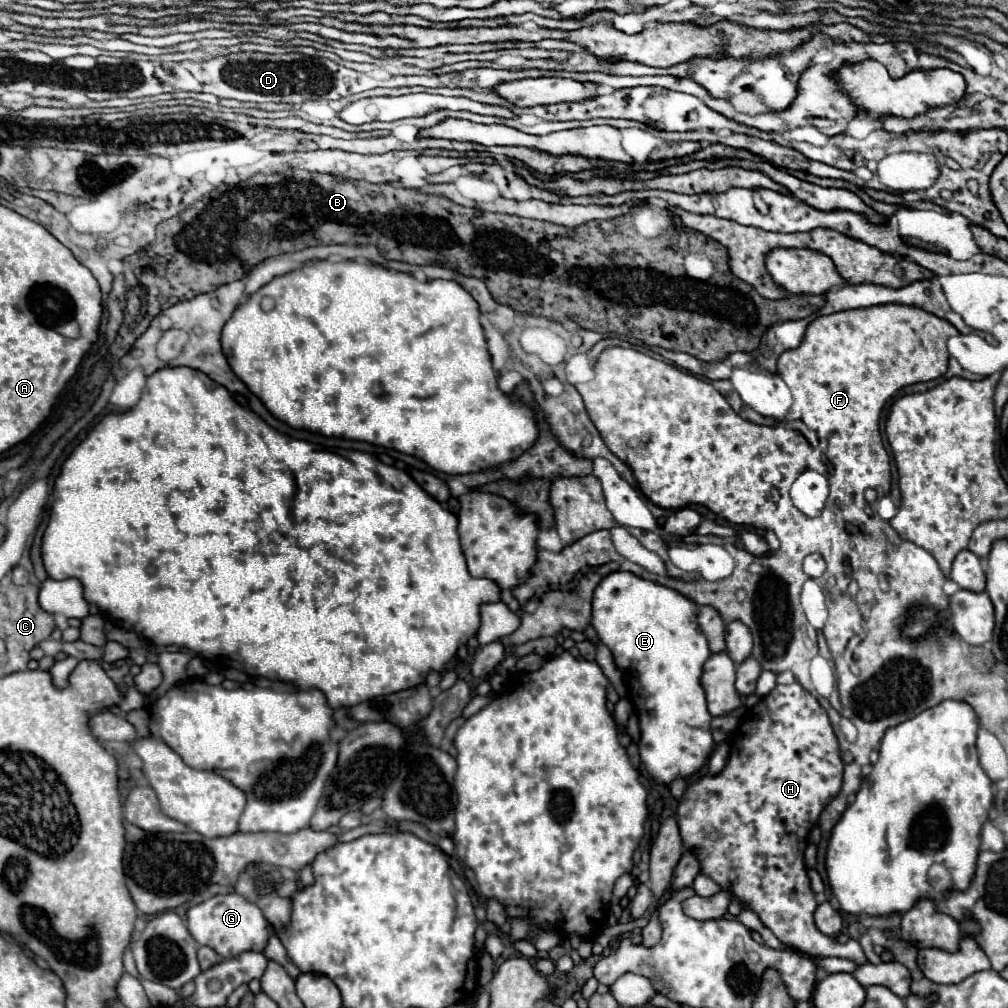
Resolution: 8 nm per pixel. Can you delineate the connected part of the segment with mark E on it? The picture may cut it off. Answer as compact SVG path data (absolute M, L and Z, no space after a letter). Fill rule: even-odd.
M611 573L595 589L591 625L611 649L617 669L637 689L641 727L639 753L659 785L697 773L715 749L711 713L701 687L703 665L711 657L705 633L697 623L699 605L679 591L641 579L633 573Z

